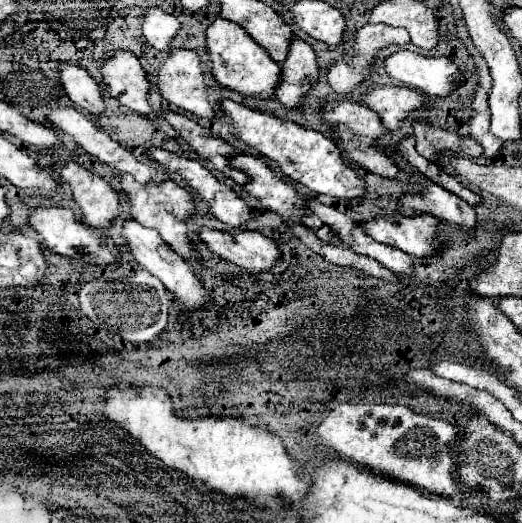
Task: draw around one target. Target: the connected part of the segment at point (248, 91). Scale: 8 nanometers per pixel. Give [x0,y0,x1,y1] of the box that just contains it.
[208,19,280,99]

